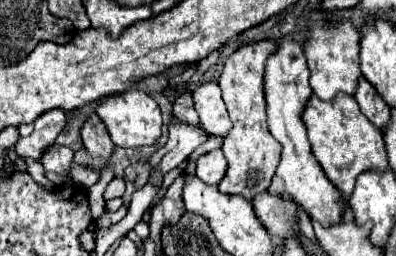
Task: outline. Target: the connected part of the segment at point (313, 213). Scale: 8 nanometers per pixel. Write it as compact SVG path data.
M279 38L279 50L265 62L265 100L267 100L269 130L275 136L275 140L283 146L277 174L285 182L285 194L291 196L307 212L311 220L331 226L343 220L343 212L347 204L341 192L325 176L321 164L313 158L311 144L307 138L307 128L301 120L307 100L313 94L309 86L309 76L311 72L307 68L303 48L291 40Z

